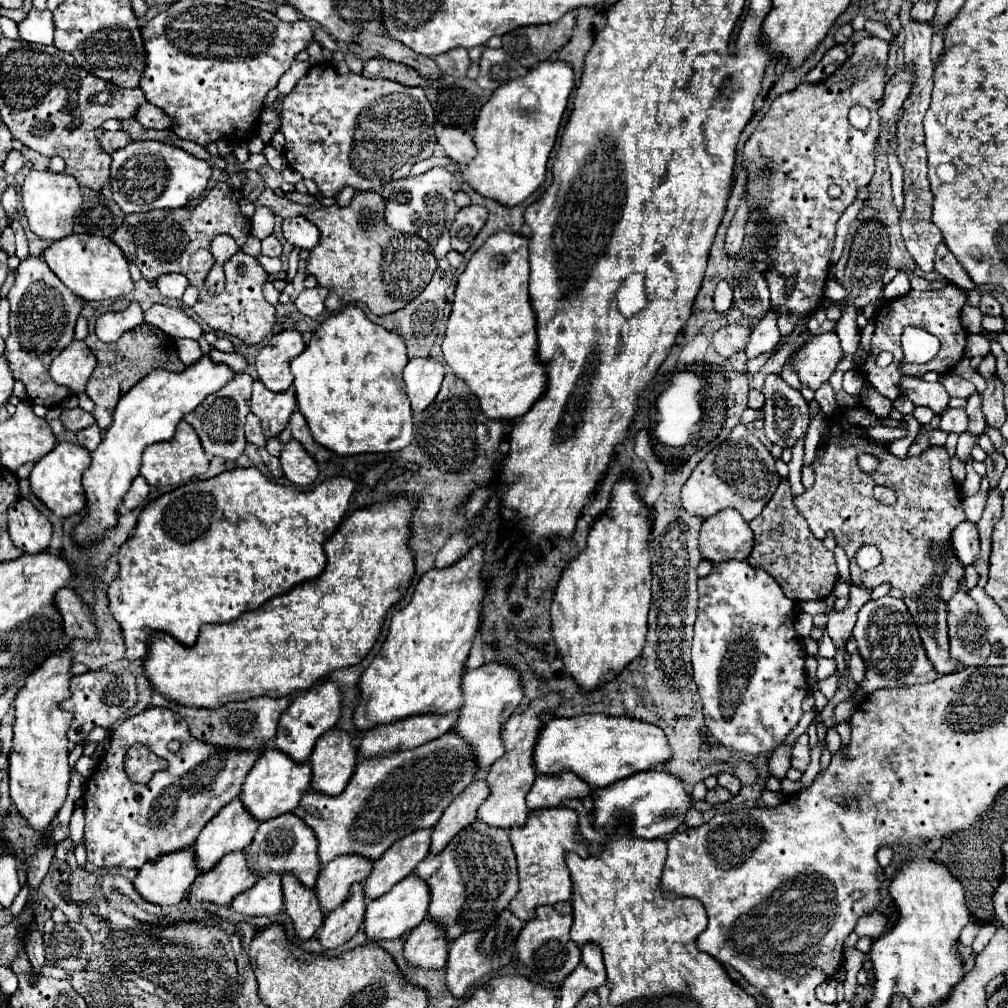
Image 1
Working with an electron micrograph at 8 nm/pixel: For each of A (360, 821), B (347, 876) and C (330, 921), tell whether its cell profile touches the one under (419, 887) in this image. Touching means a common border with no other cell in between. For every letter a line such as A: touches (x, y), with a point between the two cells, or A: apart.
A: apart
B: apart
C: touches (364, 914)

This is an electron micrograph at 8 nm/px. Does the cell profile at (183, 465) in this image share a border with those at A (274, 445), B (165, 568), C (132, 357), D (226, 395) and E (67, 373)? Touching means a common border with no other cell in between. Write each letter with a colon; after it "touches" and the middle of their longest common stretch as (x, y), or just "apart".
A: apart
B: touches (186, 482)
C: apart
D: touches (198, 436)
E: apart

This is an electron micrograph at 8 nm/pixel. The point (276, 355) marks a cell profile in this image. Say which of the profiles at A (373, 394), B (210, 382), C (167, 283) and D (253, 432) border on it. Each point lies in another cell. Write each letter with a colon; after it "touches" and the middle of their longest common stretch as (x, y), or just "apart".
A: touches (290, 367)
B: apart
C: apart
D: apart

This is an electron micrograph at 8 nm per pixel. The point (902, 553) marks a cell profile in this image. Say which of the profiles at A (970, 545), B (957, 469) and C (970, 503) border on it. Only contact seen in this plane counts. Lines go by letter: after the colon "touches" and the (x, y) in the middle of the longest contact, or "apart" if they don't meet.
A: touches (953, 546)
B: touches (951, 473)
C: touches (963, 510)

